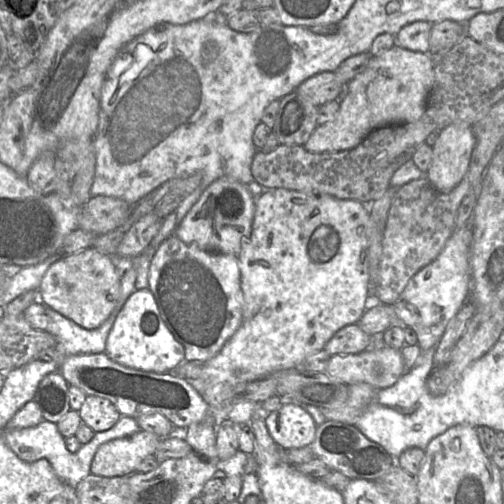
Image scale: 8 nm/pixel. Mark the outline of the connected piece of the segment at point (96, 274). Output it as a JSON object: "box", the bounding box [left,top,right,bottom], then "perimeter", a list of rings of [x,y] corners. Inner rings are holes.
{"box":[38,248,120,330],"perimeter":[[[88,248],[64,256],[48,269],[38,289],[38,301],[80,327],[91,330],[101,326],[116,307],[120,285],[115,258]]]}

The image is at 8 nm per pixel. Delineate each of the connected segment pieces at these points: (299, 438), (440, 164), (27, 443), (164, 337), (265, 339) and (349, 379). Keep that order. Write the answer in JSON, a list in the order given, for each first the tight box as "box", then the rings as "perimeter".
[{"box":[265,404,317,449],"perimeter":[[[283,404],[265,418],[268,432],[283,449],[311,447],[317,430],[312,416],[295,404]]]},{"box":[426,123,475,193],"perimeter":[[[455,123],[439,132],[439,136],[432,146],[432,163],[426,173],[428,181],[439,192],[448,193],[452,191],[464,178],[469,168],[475,142],[472,125]]]},{"box":[1,416,141,489],"perimeter":[[[121,416],[120,420],[110,429],[95,433],[94,437],[80,449],[71,453],[65,445],[65,438],[58,430],[57,424],[42,420],[40,424],[34,427],[22,429],[5,429],[1,432],[8,447],[16,454],[16,456],[27,463],[36,462],[40,459],[47,460],[53,468],[56,475],[65,483],[76,489],[77,485],[86,478],[90,473],[91,463],[98,448],[109,441],[132,436],[141,431],[135,418],[129,416]]]},{"box":[106,290,185,373],"perimeter":[[[135,290],[118,314],[106,341],[108,357],[125,366],[147,372],[167,373],[185,361],[185,351],[163,320],[152,292]]]},{"box":[181,188,370,461],"perimeter":[[[282,188],[265,191],[255,198],[255,214],[251,235],[243,244],[242,250],[237,256],[240,273],[241,288],[244,297],[243,320],[240,328],[225,344],[223,349],[212,359],[205,362],[204,369],[199,378],[187,380],[201,395],[209,407],[209,419],[200,423],[191,424],[181,431],[184,440],[200,456],[209,461],[218,461],[216,440],[217,427],[228,419],[228,409],[240,397],[247,383],[269,376],[279,370],[302,366],[303,361],[311,354],[324,349],[326,343],[333,335],[343,327],[357,323],[367,309],[367,299],[370,297],[369,260],[367,229],[370,221],[370,213],[366,204],[354,200],[341,200],[329,195],[317,195],[298,192]]]},{"box":[325,346,405,390],"perimeter":[[[388,346],[358,354],[333,355],[325,373],[347,385],[366,383],[381,390],[394,385],[405,373],[405,366],[400,350]]]}]

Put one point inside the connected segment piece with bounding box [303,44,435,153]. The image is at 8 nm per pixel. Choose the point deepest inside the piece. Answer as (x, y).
(393, 89)

